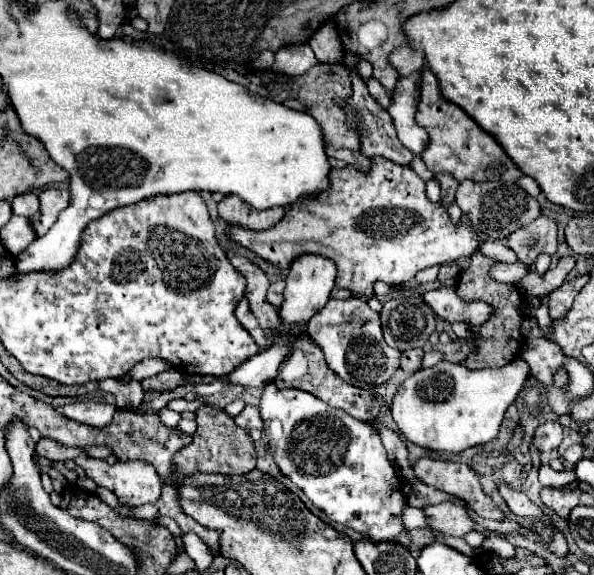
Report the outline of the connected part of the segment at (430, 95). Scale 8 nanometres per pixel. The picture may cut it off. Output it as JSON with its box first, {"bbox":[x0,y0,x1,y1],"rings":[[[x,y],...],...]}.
{"bbox":[416,69,524,181],"rings":[[[424,69],[424,77],[422,77],[422,93],[420,93],[420,103],[418,103],[418,111],[416,111],[416,123],[420,127],[424,127],[430,135],[430,141],[422,153],[422,159],[432,173],[448,171],[458,181],[464,181],[464,179],[518,181],[524,175],[490,133],[486,133],[458,105],[454,105],[442,97],[442,93],[438,89],[438,79],[428,69]]]}

